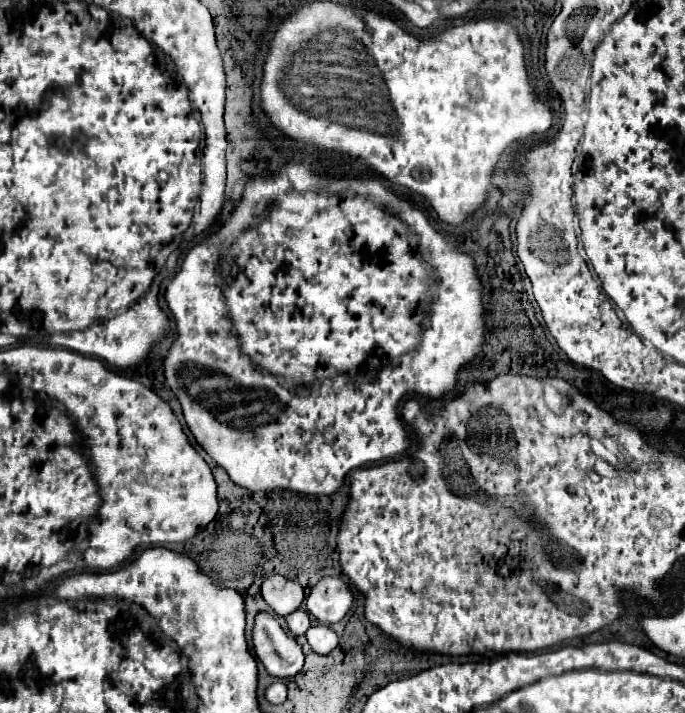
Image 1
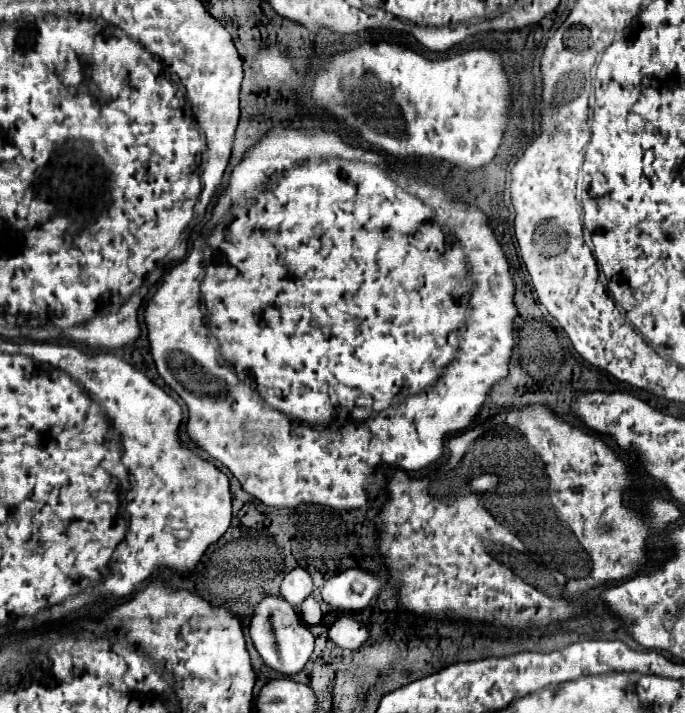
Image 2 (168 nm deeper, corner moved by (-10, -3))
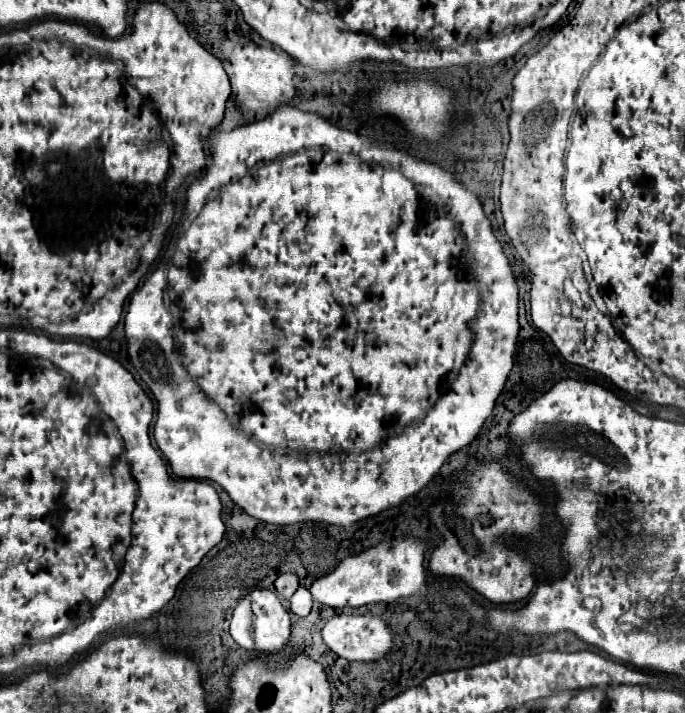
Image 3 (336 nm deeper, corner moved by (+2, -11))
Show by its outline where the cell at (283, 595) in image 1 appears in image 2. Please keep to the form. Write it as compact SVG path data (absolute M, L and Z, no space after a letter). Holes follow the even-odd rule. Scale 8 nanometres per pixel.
M294 568L290 574L286 574L286 578L282 580L280 586L280 596L284 600L288 600L292 606L300 606L304 598L308 598L314 590L312 578L306 570L302 568Z

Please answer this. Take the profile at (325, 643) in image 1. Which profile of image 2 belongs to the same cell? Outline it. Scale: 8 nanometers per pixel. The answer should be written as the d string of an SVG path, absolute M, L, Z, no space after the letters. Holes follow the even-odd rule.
M340 616L332 624L332 628L328 632L328 638L340 648L358 650L368 638L368 628L360 622L356 622L354 618L350 618L350 616Z

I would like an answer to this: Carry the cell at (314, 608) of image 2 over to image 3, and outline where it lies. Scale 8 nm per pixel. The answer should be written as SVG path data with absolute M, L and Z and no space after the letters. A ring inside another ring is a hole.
M300 586L294 596L290 598L290 610L296 614L296 616L308 616L310 614L310 608L312 608L312 594L308 592L308 588Z

